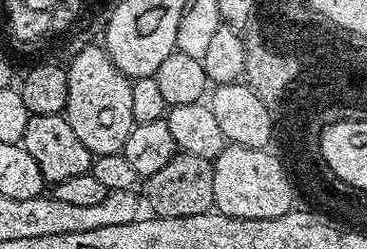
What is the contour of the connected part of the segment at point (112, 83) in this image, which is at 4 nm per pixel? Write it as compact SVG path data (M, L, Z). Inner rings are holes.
M87 43L68 64L68 102L64 113L66 121L76 133L76 138L88 147L90 154L103 156L122 151L128 134L135 126L132 114L132 81L112 62L105 47Z

